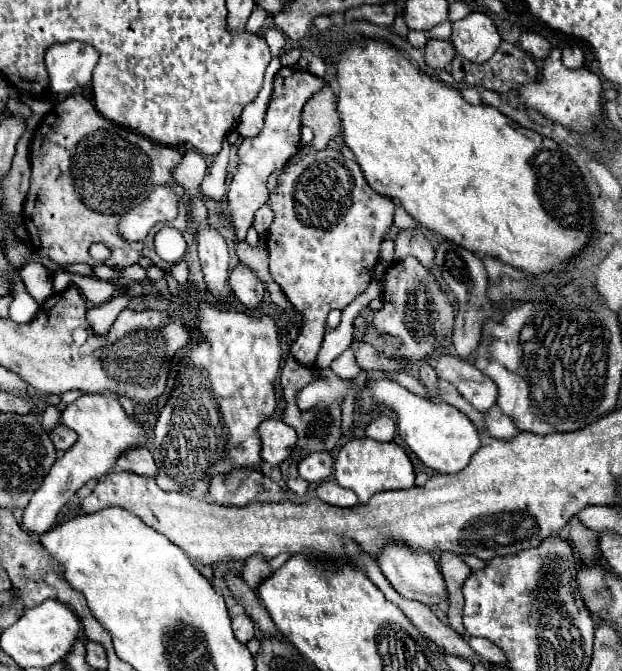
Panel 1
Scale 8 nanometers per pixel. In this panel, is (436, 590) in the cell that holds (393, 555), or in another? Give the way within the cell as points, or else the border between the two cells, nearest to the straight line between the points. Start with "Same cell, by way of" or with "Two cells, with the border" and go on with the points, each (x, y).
Same cell, by way of (414, 574)

